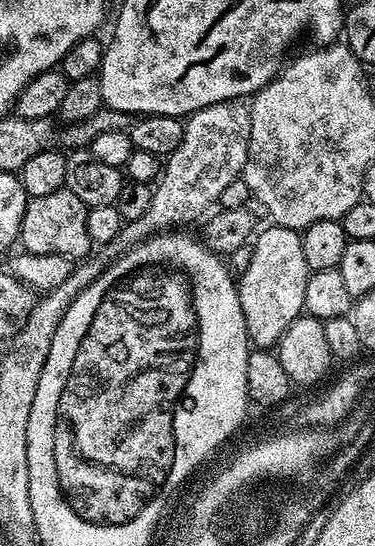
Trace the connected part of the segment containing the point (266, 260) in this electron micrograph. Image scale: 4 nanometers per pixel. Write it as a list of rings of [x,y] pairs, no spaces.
[[[270,224],[268,228],[262,228],[256,234],[251,245],[253,254],[237,285],[245,329],[250,342],[257,347],[276,346],[287,327],[291,327],[296,317],[302,316],[305,307],[303,291],[307,291],[307,279],[311,272],[307,259],[303,259],[301,233],[285,229],[282,225]]]

